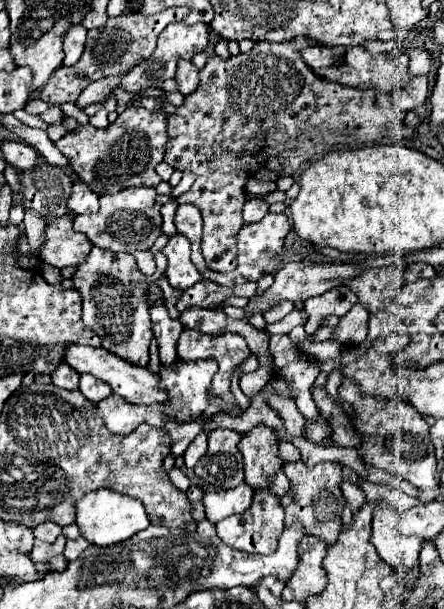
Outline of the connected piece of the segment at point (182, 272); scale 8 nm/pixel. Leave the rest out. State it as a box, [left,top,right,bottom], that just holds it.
[162,233,202,289]

